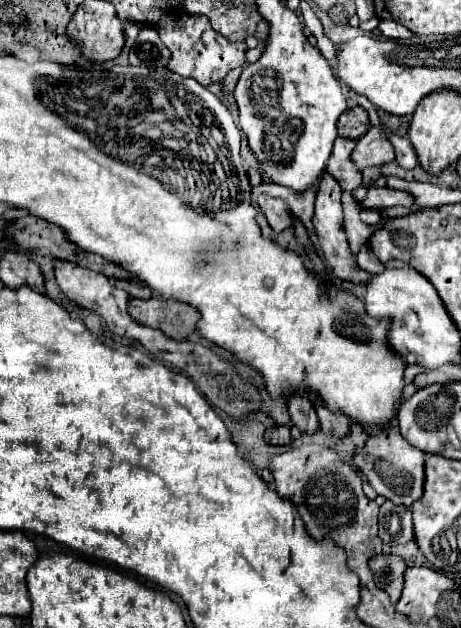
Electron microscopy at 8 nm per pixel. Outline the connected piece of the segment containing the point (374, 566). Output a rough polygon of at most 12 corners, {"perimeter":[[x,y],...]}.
{"perimeter":[[394,554],[370,558],[378,588],[400,600],[406,562]]}

